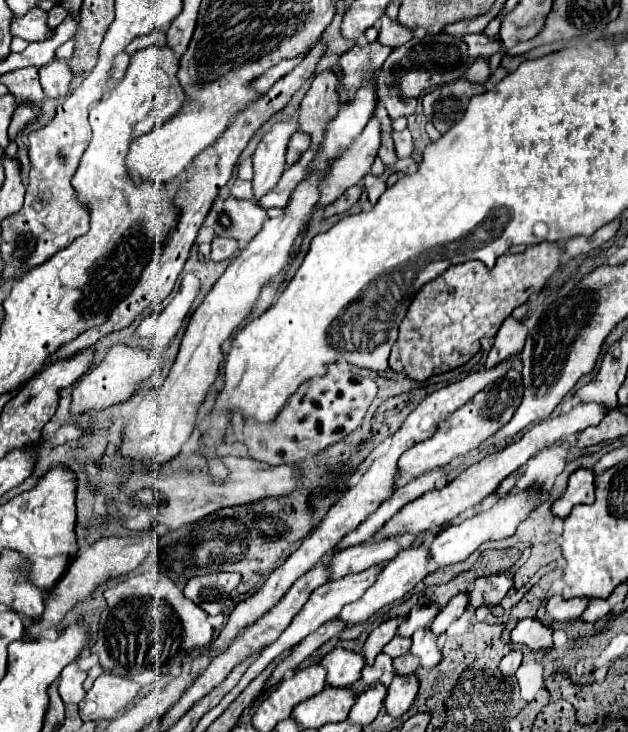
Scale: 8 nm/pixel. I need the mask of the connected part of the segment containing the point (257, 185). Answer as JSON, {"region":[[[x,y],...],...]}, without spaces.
{"region":[[[298,111],[290,117],[284,117],[278,121],[270,133],[262,137],[254,151],[254,195],[256,199],[266,195],[266,191],[274,189],[274,183],[282,177],[282,171],[286,169],[286,149],[290,143],[290,137],[298,131]]]}

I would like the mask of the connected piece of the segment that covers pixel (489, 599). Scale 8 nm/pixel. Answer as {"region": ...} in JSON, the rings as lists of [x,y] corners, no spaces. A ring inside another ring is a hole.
{"region":[[[492,575],[492,577],[480,577],[474,581],[474,587],[468,591],[470,609],[478,609],[482,605],[496,607],[512,587],[512,579],[506,575]]]}

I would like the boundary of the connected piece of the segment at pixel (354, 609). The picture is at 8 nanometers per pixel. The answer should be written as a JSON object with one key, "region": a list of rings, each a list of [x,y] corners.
{"region":[[[426,545],[400,551],[400,555],[396,555],[396,559],[392,559],[390,563],[386,563],[382,567],[382,571],[378,573],[374,585],[368,587],[368,591],[364,593],[364,597],[360,597],[358,601],[354,601],[350,605],[344,605],[342,611],[340,611],[340,615],[336,619],[342,621],[346,627],[354,627],[354,625],[360,625],[360,623],[368,621],[382,607],[386,607],[390,603],[402,599],[408,591],[412,591],[416,587],[416,583],[420,583],[428,575],[428,571],[426,571],[426,551],[428,551]]]}

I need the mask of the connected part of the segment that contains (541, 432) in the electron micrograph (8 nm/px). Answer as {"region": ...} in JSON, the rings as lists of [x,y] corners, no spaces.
{"region":[[[586,403],[586,405],[574,405],[568,413],[558,415],[554,419],[546,419],[540,421],[536,425],[532,425],[522,439],[510,443],[508,447],[486,455],[480,463],[468,467],[466,471],[462,471],[454,481],[450,481],[448,485],[444,485],[442,489],[434,489],[428,491],[426,495],[418,497],[414,503],[408,503],[398,515],[394,515],[396,519],[390,519],[390,523],[386,523],[386,527],[382,527],[382,531],[376,537],[382,535],[400,535],[400,533],[422,533],[428,531],[436,525],[444,525],[448,521],[452,521],[454,517],[458,517],[460,513],[474,509],[482,503],[484,497],[492,495],[496,491],[496,487],[500,485],[502,479],[506,479],[510,473],[514,473],[516,469],[520,469],[530,457],[534,457],[540,449],[556,443],[562,435],[570,435],[570,433],[580,433],[590,425],[598,425],[604,419],[606,411],[602,411],[602,407],[598,407],[596,403]]]}

